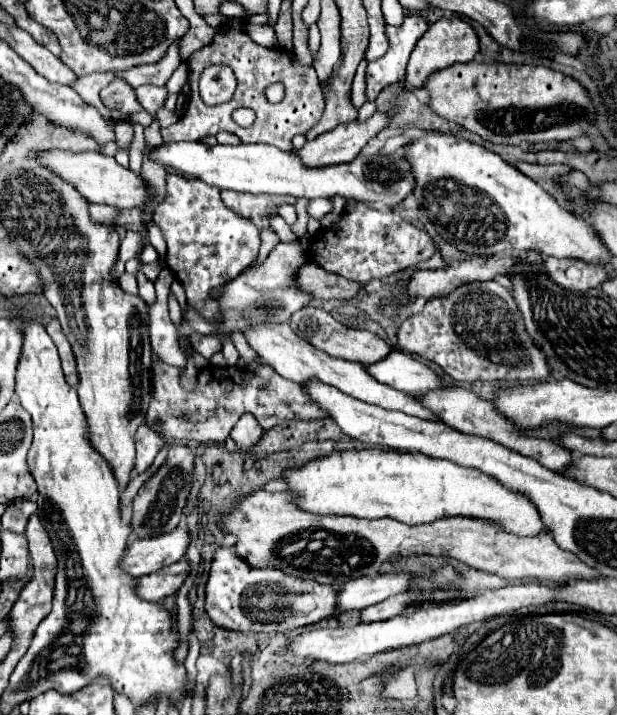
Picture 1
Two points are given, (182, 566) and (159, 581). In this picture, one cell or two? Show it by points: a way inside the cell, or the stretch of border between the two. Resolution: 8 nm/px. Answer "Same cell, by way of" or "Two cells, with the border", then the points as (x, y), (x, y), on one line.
Same cell, by way of (162, 575)

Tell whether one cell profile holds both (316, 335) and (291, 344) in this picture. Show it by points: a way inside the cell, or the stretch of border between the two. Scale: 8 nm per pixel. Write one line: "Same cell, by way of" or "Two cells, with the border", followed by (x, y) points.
Two cells, with the border (289, 325), (295, 332), (295, 335), (302, 337), (305, 341), (311, 343), (313, 347), (326, 353)

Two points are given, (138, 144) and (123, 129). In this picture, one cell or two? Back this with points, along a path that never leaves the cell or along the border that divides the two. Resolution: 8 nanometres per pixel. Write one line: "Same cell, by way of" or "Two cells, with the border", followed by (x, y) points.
Two cells, with the border (127, 149), (132, 143), (132, 140), (134, 139), (134, 130), (132, 128), (130, 121)

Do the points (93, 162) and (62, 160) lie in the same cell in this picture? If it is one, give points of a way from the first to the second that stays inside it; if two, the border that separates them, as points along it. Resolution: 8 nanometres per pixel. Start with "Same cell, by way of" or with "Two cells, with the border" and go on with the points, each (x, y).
Same cell, by way of (78, 162)

